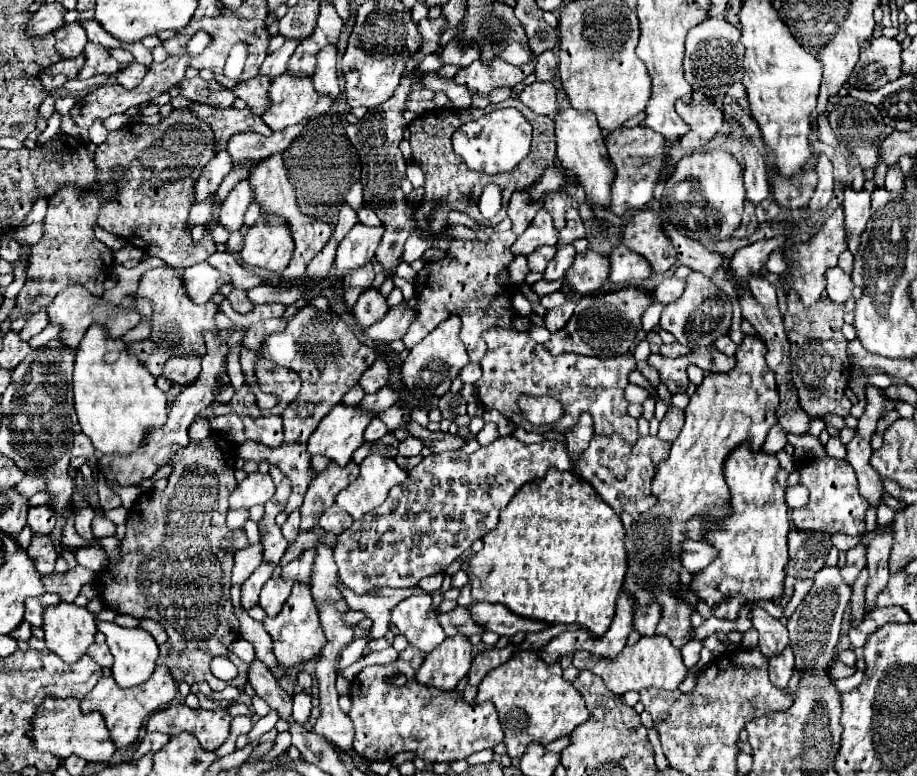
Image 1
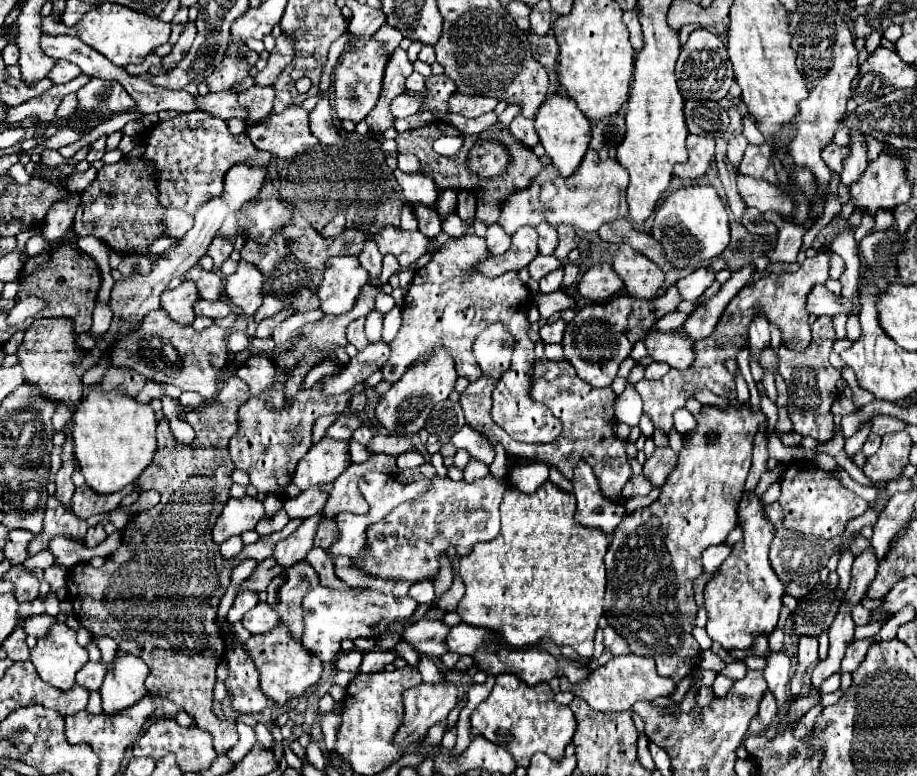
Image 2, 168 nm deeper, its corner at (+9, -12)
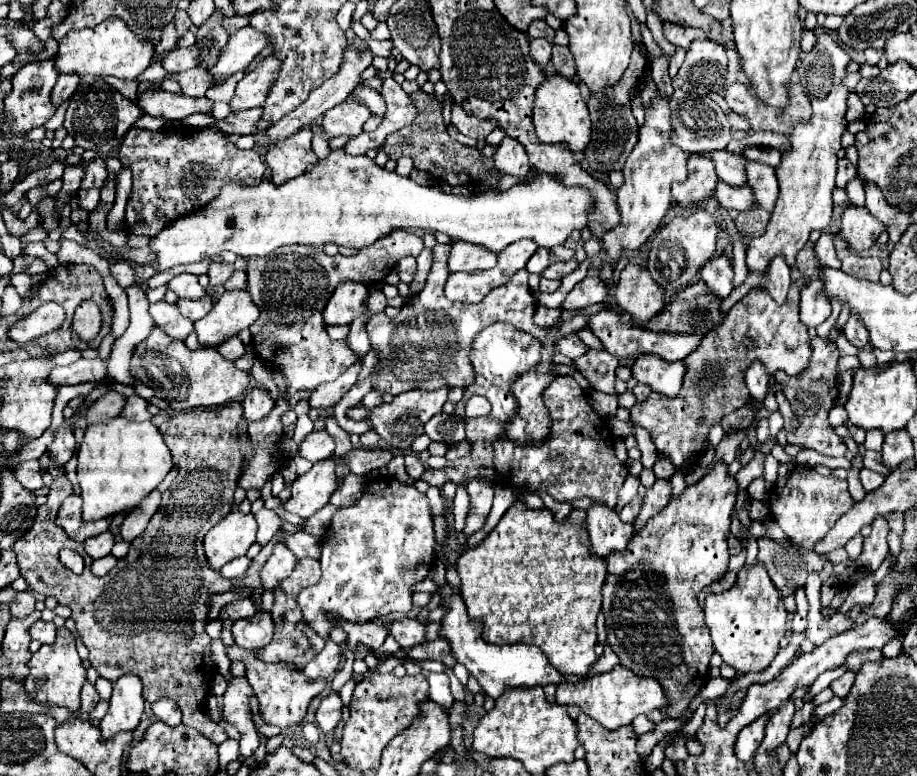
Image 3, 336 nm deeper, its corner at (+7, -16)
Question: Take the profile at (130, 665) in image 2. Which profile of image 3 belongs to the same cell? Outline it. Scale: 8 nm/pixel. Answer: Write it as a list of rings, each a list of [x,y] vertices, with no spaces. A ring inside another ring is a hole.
[[[127,674],[113,684],[113,696],[109,700],[109,710],[99,724],[103,738],[111,738],[121,730],[135,730],[143,716],[143,682],[139,676]]]

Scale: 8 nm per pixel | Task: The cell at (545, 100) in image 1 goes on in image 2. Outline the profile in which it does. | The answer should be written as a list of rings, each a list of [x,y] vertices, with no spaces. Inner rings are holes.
[[[521,114],[515,116],[515,120],[509,126],[509,132],[515,140],[519,140],[527,148],[533,148],[539,142],[539,136],[533,128],[533,120],[521,120]]]

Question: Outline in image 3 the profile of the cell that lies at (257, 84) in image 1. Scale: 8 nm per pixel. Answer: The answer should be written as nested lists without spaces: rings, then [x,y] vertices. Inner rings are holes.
[[[153,86],[139,96],[139,108],[151,116],[163,116],[167,120],[183,120],[189,114],[207,114],[213,110],[209,98],[189,98],[185,94],[169,94],[159,86]]]

